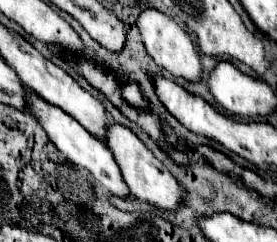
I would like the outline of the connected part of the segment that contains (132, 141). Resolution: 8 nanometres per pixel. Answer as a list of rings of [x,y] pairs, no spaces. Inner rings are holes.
[[[115,121],[109,123],[109,135],[105,135],[105,145],[109,147],[109,151],[117,159],[121,175],[123,175],[129,191],[137,199],[149,201],[149,203],[157,205],[159,209],[177,209],[177,205],[181,203],[181,197],[183,197],[183,191],[181,191],[179,183],[161,165],[161,161],[141,143],[141,139],[129,127],[125,127],[121,123],[115,123]]]

